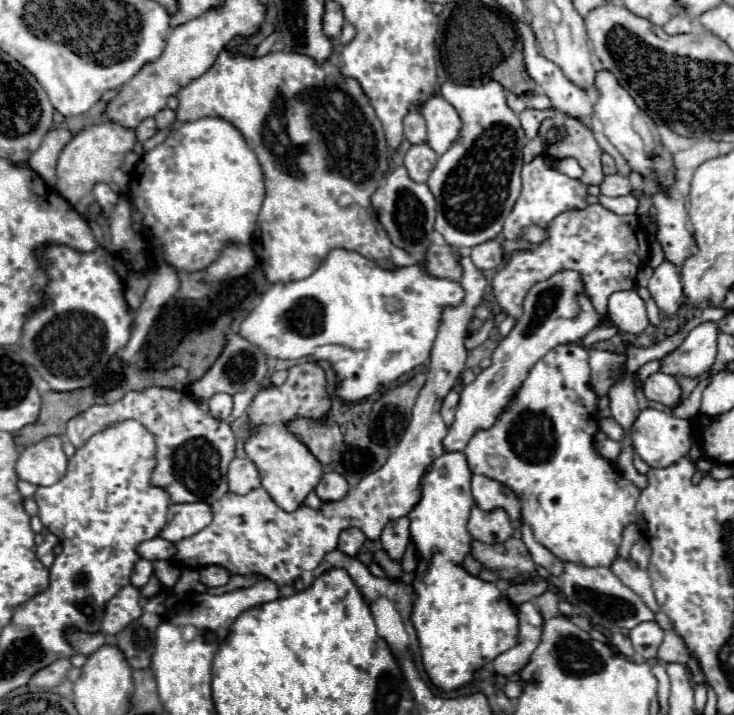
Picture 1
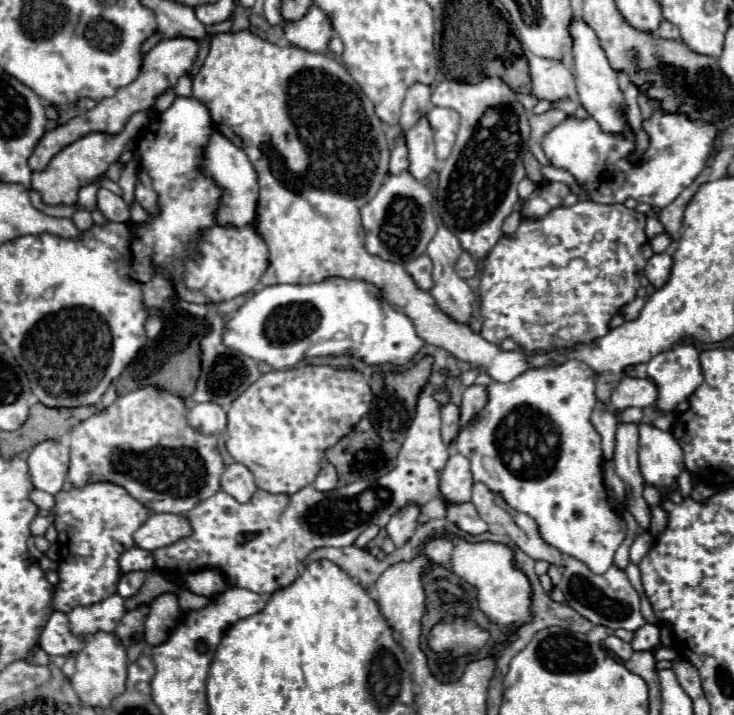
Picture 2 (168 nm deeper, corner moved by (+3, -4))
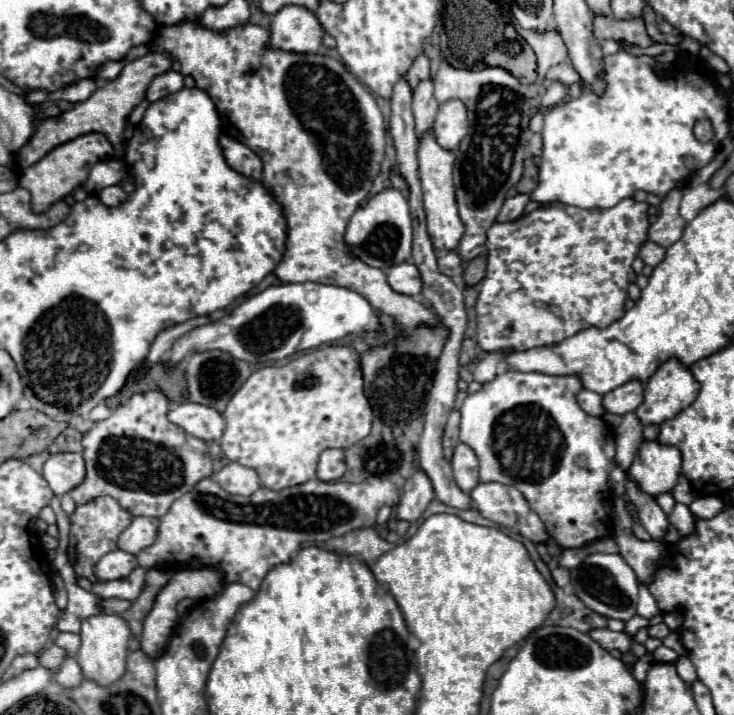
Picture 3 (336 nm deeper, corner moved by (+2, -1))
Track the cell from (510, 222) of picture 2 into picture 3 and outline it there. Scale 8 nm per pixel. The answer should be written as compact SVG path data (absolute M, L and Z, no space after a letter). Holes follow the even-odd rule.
M517 194L513 198L507 198L503 202L503 208L497 216L497 222L511 222L511 220L517 220L521 214L523 214L523 208L525 204L529 202L529 196L527 194Z

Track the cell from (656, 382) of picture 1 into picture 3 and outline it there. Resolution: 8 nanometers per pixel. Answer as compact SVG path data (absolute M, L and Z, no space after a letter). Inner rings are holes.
M631 380L613 392L603 394L603 406L607 414L627 414L633 412L643 402L643 384L637 380Z

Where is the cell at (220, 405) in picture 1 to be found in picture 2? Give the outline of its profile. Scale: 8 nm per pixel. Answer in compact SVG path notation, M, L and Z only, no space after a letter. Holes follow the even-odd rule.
M196 403L188 411L188 423L202 433L220 433L226 427L226 411L220 405Z

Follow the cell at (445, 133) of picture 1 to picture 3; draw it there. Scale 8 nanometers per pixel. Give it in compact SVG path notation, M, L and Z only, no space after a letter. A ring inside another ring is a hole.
M449 100L439 106L437 118L435 118L435 136L437 142L447 148L455 150L467 134L467 110L461 100Z

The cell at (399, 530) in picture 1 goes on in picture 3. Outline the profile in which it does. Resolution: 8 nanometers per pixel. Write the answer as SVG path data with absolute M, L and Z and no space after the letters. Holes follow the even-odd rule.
M417 470L405 482L401 502L397 506L397 518L403 518L407 522L419 520L433 498L435 494L433 494L433 484L429 482L429 476L423 470Z

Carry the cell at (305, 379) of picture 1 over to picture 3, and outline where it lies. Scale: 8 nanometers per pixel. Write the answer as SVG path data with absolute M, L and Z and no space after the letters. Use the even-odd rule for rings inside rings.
M327 346L303 354L285 366L267 366L253 372L247 382L233 394L223 418L227 422L221 436L223 454L247 468L253 468L261 484L271 490L283 490L315 478L319 454L325 448L355 446L371 432L373 410L363 392L359 352L353 346Z

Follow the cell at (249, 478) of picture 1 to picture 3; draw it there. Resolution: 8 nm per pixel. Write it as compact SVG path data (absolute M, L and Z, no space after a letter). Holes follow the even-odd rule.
M229 462L227 466L223 466L213 478L225 492L237 496L251 496L261 486L257 472L237 462Z

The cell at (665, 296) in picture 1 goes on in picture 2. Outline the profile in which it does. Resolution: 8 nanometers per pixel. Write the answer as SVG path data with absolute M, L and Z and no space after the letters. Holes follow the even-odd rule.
M660 253L648 261L644 275L650 279L654 289L660 289L664 287L664 281L668 281L670 271L672 271L672 257L666 253Z

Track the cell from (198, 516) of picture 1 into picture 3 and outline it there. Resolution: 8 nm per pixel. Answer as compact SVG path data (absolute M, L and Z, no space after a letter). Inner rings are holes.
M139 516L131 522L129 528L125 528L121 532L121 536L117 540L117 546L123 552L139 554L143 548L147 548L155 542L155 534L157 534L157 520Z

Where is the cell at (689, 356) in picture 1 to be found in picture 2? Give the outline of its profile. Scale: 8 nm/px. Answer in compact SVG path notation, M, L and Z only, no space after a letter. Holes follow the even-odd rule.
M684 343L684 345L676 345L670 351L658 353L656 357L652 357L648 363L638 363L638 365L628 365L624 369L626 377L646 377L652 383L658 385L658 401L656 407L662 411L674 411L676 405L684 399L688 399L702 383L704 373L700 369L700 349L694 343Z

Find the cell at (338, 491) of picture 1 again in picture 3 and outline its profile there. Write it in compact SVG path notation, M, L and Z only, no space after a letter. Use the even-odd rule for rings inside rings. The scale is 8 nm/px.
M325 450L317 464L317 478L323 482L339 480L345 472L345 454L343 450Z

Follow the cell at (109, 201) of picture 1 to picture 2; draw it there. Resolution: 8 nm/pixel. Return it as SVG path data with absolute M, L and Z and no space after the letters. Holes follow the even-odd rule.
M102 187L98 189L98 209L104 213L108 221L114 221L114 223L130 221L130 209L124 203L124 199Z

